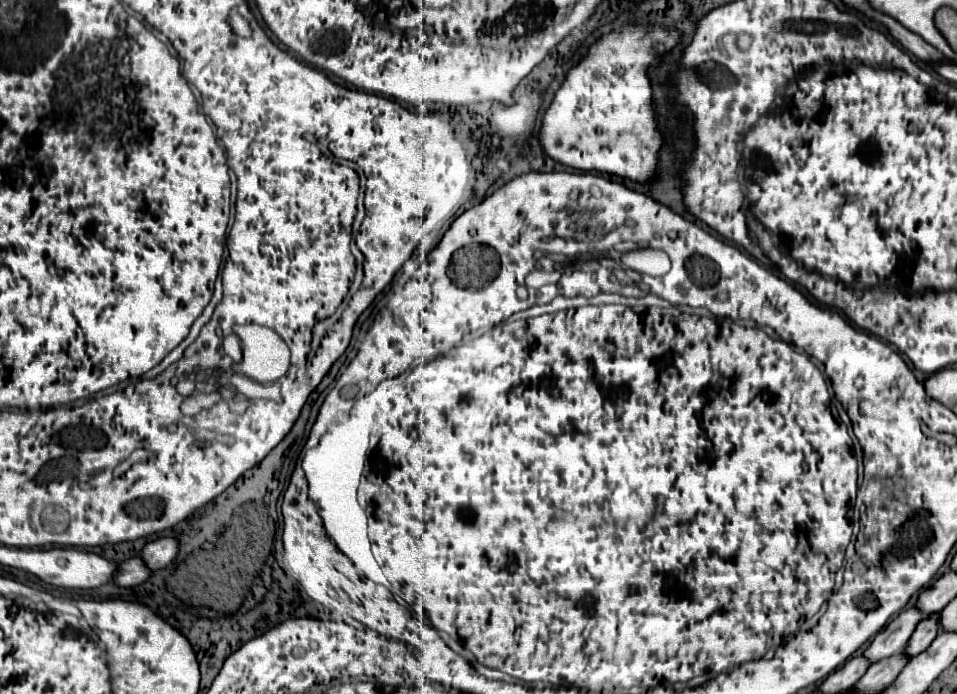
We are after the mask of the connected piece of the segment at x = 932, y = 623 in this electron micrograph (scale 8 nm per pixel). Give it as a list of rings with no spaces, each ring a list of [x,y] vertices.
[[[926,615],[926,617],[918,623],[914,635],[910,637],[908,647],[906,647],[906,653],[908,653],[910,657],[914,657],[914,655],[918,655],[920,651],[924,651],[924,649],[934,641],[934,637],[938,635],[938,629],[940,629],[940,627],[938,627],[938,615]]]

